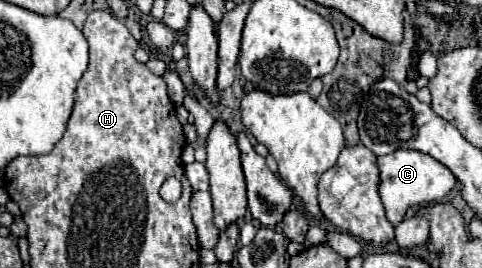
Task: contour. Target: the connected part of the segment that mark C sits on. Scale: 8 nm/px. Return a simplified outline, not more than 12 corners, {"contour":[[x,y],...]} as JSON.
{"contour":[[420,151],[378,157],[378,193],[398,225],[410,207],[442,201],[458,185]]}

